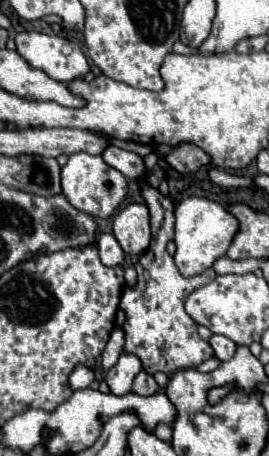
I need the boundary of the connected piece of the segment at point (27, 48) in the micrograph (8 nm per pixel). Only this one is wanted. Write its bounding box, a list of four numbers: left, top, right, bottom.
[16,32,90,82]

